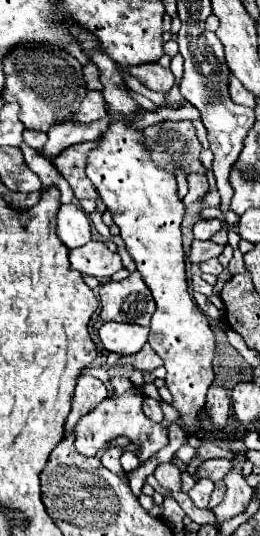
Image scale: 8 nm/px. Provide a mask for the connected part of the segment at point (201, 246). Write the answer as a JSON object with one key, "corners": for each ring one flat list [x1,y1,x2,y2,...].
{"corners":[[194,241,188,257,192,263,202,263,206,259,218,257,222,253,222,249,224,249,224,245,218,245,214,241]]}

